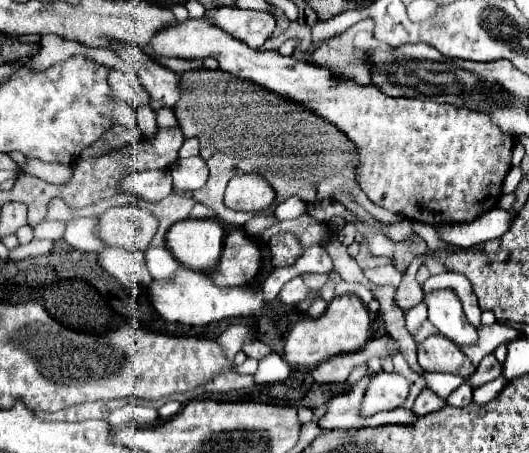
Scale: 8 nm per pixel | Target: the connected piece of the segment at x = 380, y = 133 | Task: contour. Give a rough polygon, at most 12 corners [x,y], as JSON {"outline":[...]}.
{"outline":[[203,20],[149,48],[311,106],[359,184],[425,224],[497,206],[513,136],[483,112],[331,78]]}

